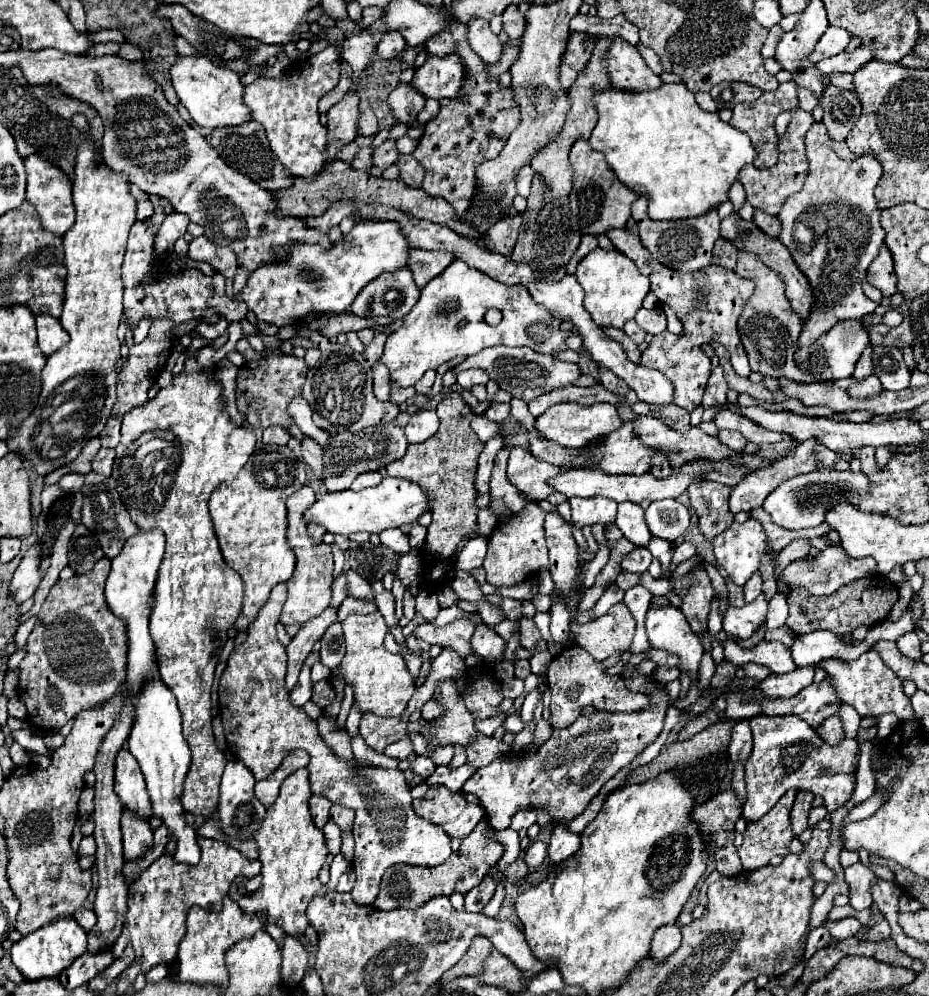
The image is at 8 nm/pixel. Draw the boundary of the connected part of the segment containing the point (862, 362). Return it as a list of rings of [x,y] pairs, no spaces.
[[[872,344],[864,350],[864,354],[860,356],[858,364],[856,364],[856,370],[854,370],[854,380],[866,380],[868,376],[872,374]]]

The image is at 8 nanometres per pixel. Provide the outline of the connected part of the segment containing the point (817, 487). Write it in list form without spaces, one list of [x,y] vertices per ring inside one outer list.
[[[814,470],[808,474],[794,476],[782,482],[774,492],[768,494],[764,500],[764,510],[772,516],[772,520],[786,520],[796,522],[796,530],[800,528],[814,528],[824,522],[826,510],[834,506],[834,502],[848,502],[850,494],[866,494],[870,488],[870,480],[864,478],[862,472],[836,472],[836,470]]]

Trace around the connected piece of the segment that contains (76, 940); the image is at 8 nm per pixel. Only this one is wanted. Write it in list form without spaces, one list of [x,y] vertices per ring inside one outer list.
[[[72,916],[56,918],[40,930],[22,936],[22,940],[18,940],[10,952],[14,966],[26,976],[26,980],[56,978],[62,970],[66,970],[66,966],[74,962],[74,958],[86,952],[86,932],[78,926],[78,922]]]

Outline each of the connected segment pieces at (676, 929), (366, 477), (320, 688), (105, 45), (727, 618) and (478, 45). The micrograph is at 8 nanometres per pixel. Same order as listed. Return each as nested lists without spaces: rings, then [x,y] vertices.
[[[668,924],[656,930],[654,940],[652,940],[652,948],[650,948],[650,956],[654,960],[664,960],[668,958],[668,954],[672,954],[682,940],[682,932],[678,924]]]
[[[364,472],[364,474],[360,474],[360,476],[352,482],[352,490],[354,490],[354,492],[358,492],[358,490],[362,490],[362,488],[378,486],[378,484],[380,484],[380,480],[382,480],[380,472]]]
[[[320,680],[314,684],[314,694],[312,694],[312,700],[318,704],[318,706],[328,706],[336,700],[336,692],[332,688],[332,684],[328,680]]]
[[[102,42],[98,43],[98,46],[92,46],[88,50],[90,56],[106,56],[106,54],[116,54],[120,50],[120,44],[116,42]]]
[[[760,594],[760,598],[754,600],[752,604],[746,604],[741,608],[728,606],[724,614],[724,632],[734,638],[746,640],[762,626],[766,618],[766,608],[768,608],[768,602],[764,594]]]
[[[474,18],[474,22],[468,22],[468,42],[486,64],[500,62],[504,44],[500,44],[498,36],[492,34],[488,22],[484,22],[482,18]]]

